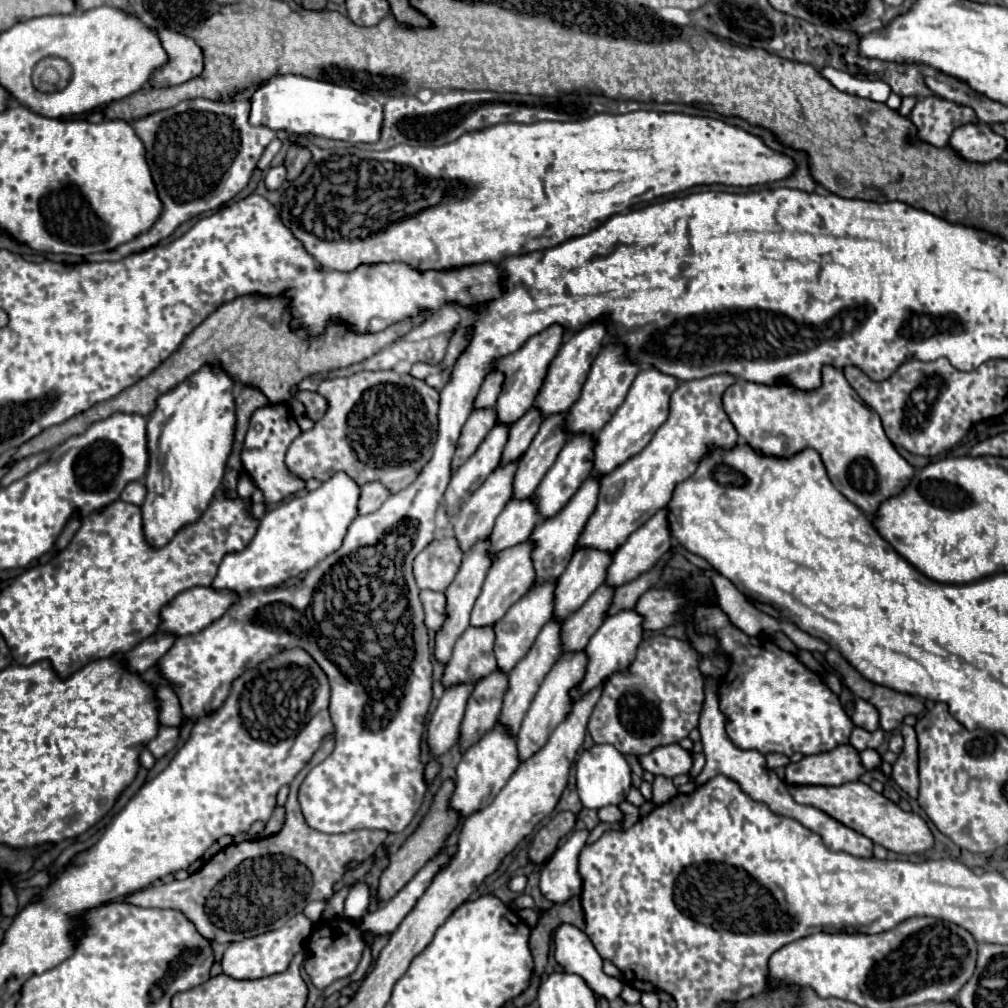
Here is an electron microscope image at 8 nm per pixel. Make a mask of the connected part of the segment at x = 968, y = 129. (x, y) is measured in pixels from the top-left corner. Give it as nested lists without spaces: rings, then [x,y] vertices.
[[[962,124],[954,130],[950,146],[966,160],[990,162],[1006,150],[1006,138],[996,134],[988,124]]]

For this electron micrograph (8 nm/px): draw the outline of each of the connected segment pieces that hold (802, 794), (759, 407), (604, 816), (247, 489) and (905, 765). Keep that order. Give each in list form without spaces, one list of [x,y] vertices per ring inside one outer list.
[[[848,782],[842,786],[790,786],[790,794],[798,804],[814,806],[834,820],[846,824],[848,828],[868,836],[874,844],[884,846],[896,854],[918,854],[926,852],[934,846],[934,836],[928,824],[914,812],[904,812],[894,802],[886,800],[886,796],[874,792],[864,782]]]
[[[826,366],[822,370],[824,382],[822,388],[812,392],[796,392],[788,386],[764,386],[756,382],[736,382],[724,392],[724,410],[736,426],[744,444],[752,446],[758,454],[774,456],[774,458],[790,458],[806,448],[814,448],[832,480],[832,484],[858,508],[862,508],[868,516],[878,512],[878,506],[888,498],[900,494],[904,486],[910,484],[912,474],[916,472],[894,448],[894,444],[886,438],[880,416],[874,414],[864,402],[860,402],[858,394],[852,390],[842,370]]]
[[[606,806],[598,812],[598,816],[602,822],[608,822],[608,824],[616,824],[616,822],[624,820],[624,812],[618,806]]]
[[[240,474],[240,476],[238,476],[238,488],[236,488],[238,496],[240,496],[240,498],[250,498],[254,490],[256,490],[256,486],[254,486],[252,478],[250,478],[248,474]]]
[[[903,725],[901,734],[904,746],[898,760],[892,765],[892,779],[908,792],[908,796],[917,799],[919,791],[918,742],[914,727]]]

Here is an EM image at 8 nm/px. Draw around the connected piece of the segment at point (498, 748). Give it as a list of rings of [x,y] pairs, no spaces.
[[[496,722],[492,730],[488,730],[474,746],[470,746],[460,764],[456,766],[456,790],[450,800],[450,806],[458,810],[462,816],[468,816],[492,802],[492,798],[504,788],[504,782],[516,772],[520,766],[518,750],[516,750],[516,734],[510,732],[510,726]]]

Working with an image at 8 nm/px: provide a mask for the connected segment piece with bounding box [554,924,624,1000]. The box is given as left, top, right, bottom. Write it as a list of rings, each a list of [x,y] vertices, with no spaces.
[[[562,924],[554,936],[554,958],[564,972],[578,974],[600,996],[614,1000],[620,996],[622,982],[606,976],[602,970],[602,958],[592,946],[590,938],[572,924]]]

